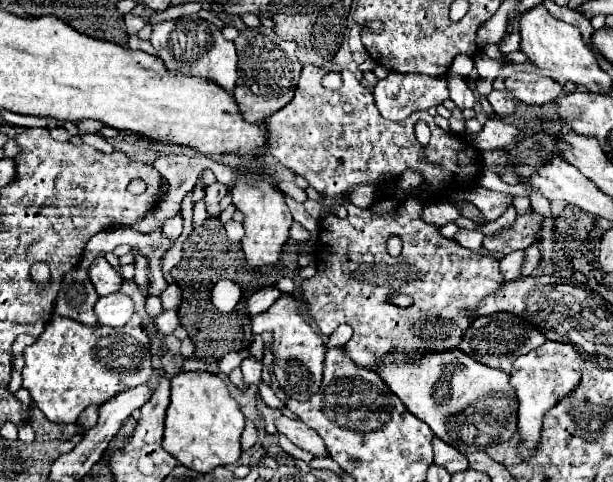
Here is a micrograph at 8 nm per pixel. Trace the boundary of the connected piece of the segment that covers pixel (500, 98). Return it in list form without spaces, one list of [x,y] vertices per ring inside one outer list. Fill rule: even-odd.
[[[493,90],[493,92],[487,96],[487,100],[491,102],[491,106],[493,106],[493,110],[497,112],[497,116],[505,118],[505,116],[513,116],[513,114],[515,114],[517,104],[515,104],[515,100],[513,100],[513,98],[509,98],[509,94],[507,94],[507,92]]]

